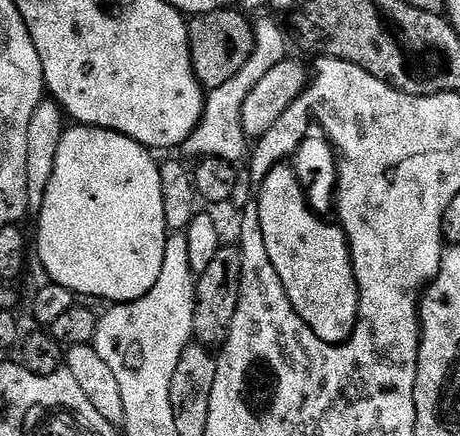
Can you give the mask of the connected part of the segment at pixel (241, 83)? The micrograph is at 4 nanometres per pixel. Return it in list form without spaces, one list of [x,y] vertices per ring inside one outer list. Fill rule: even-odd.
[[[269,16],[261,17],[253,24],[253,40],[255,48],[252,50],[252,56],[248,58],[247,64],[240,69],[238,74],[233,76],[231,80],[227,80],[227,84],[221,85],[219,89],[210,90],[206,95],[205,110],[202,114],[200,124],[196,128],[196,132],[191,135],[181,147],[181,152],[191,158],[217,158],[217,150],[209,150],[211,144],[215,142],[215,132],[223,132],[225,126],[229,124],[229,118],[233,116],[241,117],[241,105],[248,98],[250,92],[258,84],[259,80],[263,78],[271,70],[277,66],[282,65],[286,59],[287,42],[282,30],[278,24]]]

